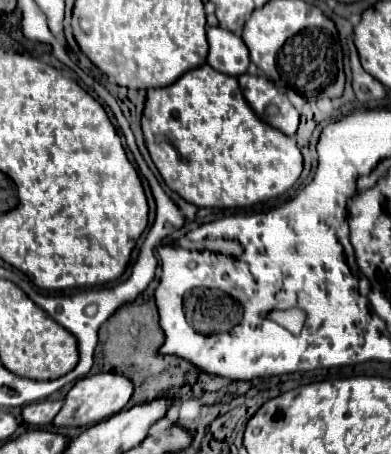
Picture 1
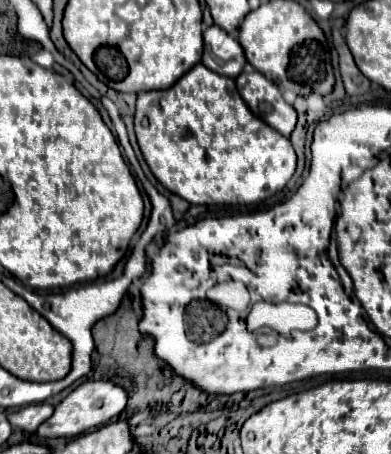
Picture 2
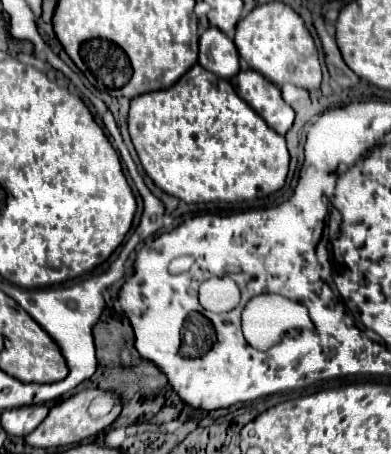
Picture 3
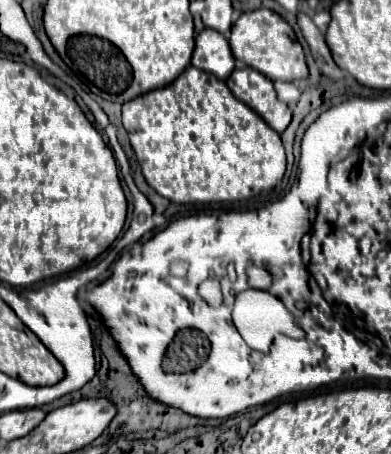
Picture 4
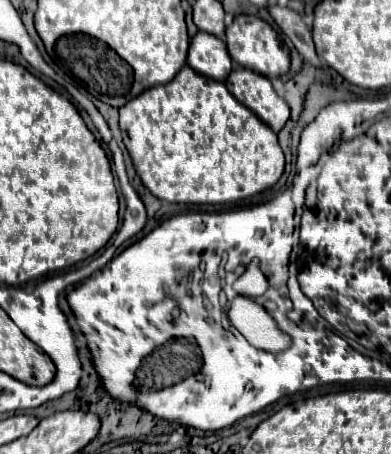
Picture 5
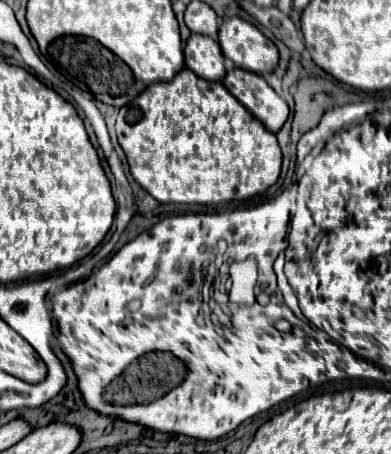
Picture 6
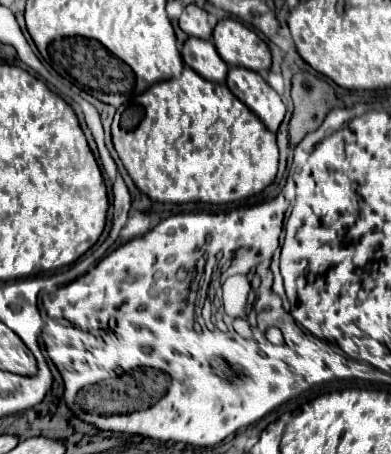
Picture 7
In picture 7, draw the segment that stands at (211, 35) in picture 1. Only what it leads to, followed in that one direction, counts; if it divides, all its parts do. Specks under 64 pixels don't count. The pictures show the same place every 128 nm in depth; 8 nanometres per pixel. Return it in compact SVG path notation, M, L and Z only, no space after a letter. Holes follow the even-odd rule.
M188 38L182 46L182 60L200 76L210 82L224 82L228 74L226 62L218 56L216 48L208 40Z

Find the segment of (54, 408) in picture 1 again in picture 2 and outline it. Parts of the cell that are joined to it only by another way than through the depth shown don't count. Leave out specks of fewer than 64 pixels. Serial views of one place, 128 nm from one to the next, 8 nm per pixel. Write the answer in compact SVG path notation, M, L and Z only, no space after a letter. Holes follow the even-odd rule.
M42 402L42 404L30 404L30 406L24 406L20 408L18 412L12 412L8 414L8 422L12 424L12 428L18 428L18 430L26 430L26 432L36 432L36 428L48 420L54 412L54 406Z

